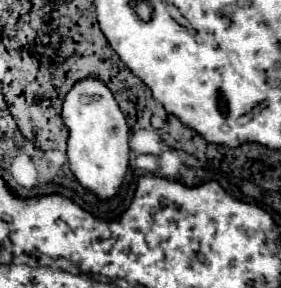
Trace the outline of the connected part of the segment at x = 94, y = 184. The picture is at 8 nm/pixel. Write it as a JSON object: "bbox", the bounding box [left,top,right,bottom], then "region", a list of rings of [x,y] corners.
{"bbox":[62,78,130,198],"region":[[[84,78],[76,82],[76,86],[72,86],[72,90],[66,94],[64,104],[62,104],[62,120],[64,120],[64,126],[68,128],[70,170],[74,172],[78,182],[84,188],[90,188],[92,192],[96,192],[100,198],[114,196],[124,180],[124,174],[128,168],[128,150],[130,150],[128,126],[126,126],[126,120],[118,102],[114,100],[114,94],[108,90],[108,86],[104,86],[104,82],[100,82],[100,78]]]}

